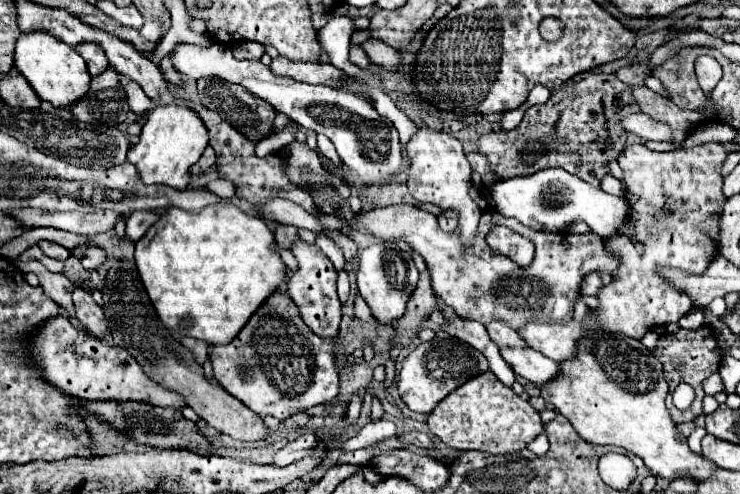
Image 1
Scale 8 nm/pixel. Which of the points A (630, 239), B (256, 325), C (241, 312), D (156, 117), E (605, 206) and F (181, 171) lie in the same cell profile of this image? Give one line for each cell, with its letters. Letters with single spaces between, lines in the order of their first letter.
A
B
C
D F
E

